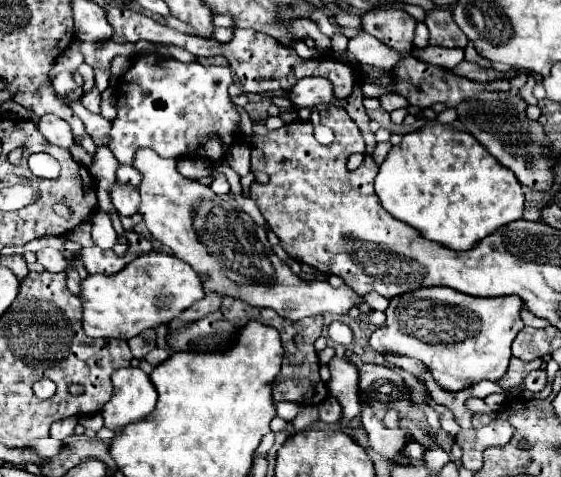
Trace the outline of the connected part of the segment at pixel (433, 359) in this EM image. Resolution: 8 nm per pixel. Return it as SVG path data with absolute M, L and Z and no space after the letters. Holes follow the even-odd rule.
M420 288L418 292L410 292L406 296L396 296L394 300L390 300L390 306L386 310L386 328L376 330L368 344L378 352L378 354L392 354L392 356L412 356L422 360L434 380L452 390L458 392L462 388L466 388L468 384L476 384L482 380L490 380L490 382L498 382L510 364L512 352L510 346L516 338L516 334L524 328L524 322L520 318L522 312L522 300L518 296L498 296L498 298L474 298L468 294L462 294L458 290L452 288ZM414 300L432 300L436 304L444 304L444 310L408 310L408 304Z

